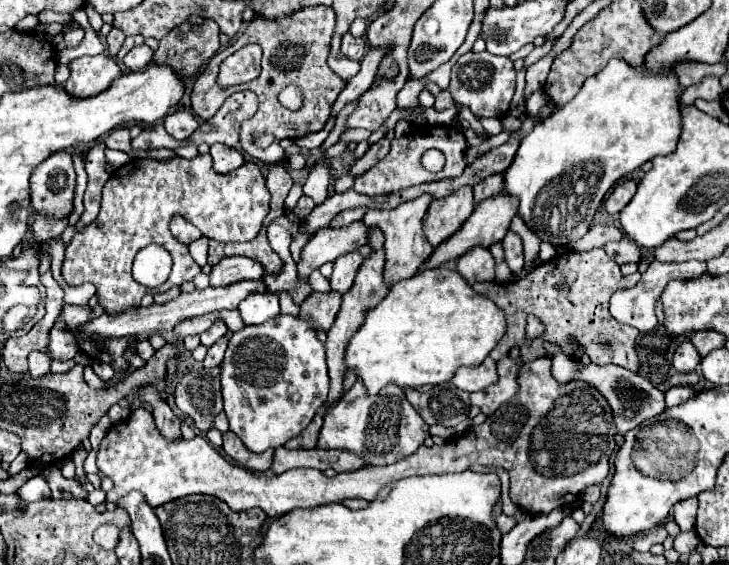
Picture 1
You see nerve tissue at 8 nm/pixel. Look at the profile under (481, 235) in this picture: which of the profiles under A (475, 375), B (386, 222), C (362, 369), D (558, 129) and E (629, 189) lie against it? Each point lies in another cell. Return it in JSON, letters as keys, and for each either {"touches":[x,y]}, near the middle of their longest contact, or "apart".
{"A":"apart","B":{"touches":[424,260]},"C":{"touches":[429,268]},"D":{"touches":[513,198]},"E":"apart"}

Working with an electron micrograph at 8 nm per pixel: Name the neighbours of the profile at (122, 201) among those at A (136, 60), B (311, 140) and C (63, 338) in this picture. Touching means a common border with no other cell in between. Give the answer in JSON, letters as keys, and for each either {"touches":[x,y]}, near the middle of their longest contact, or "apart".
{"A":"apart","B":"apart","C":"apart"}

